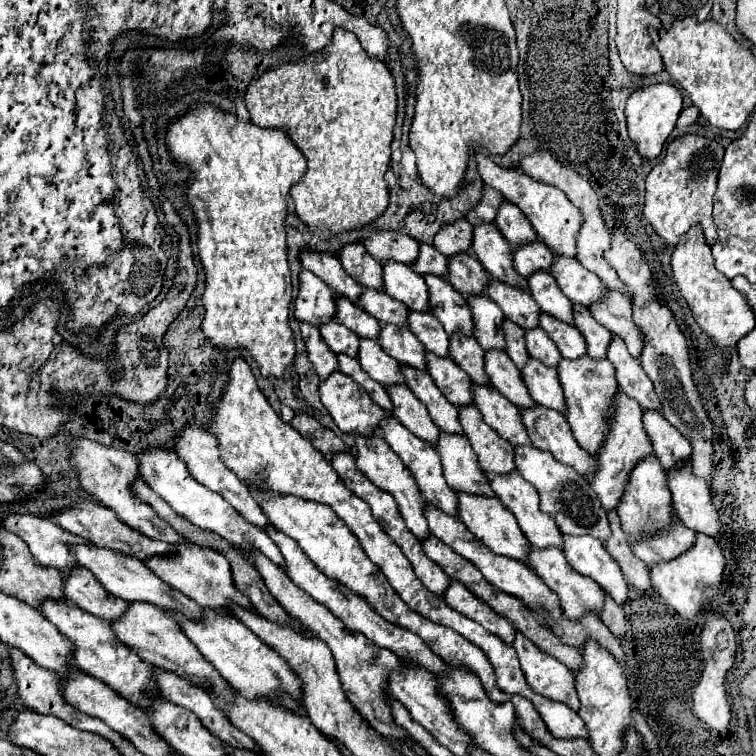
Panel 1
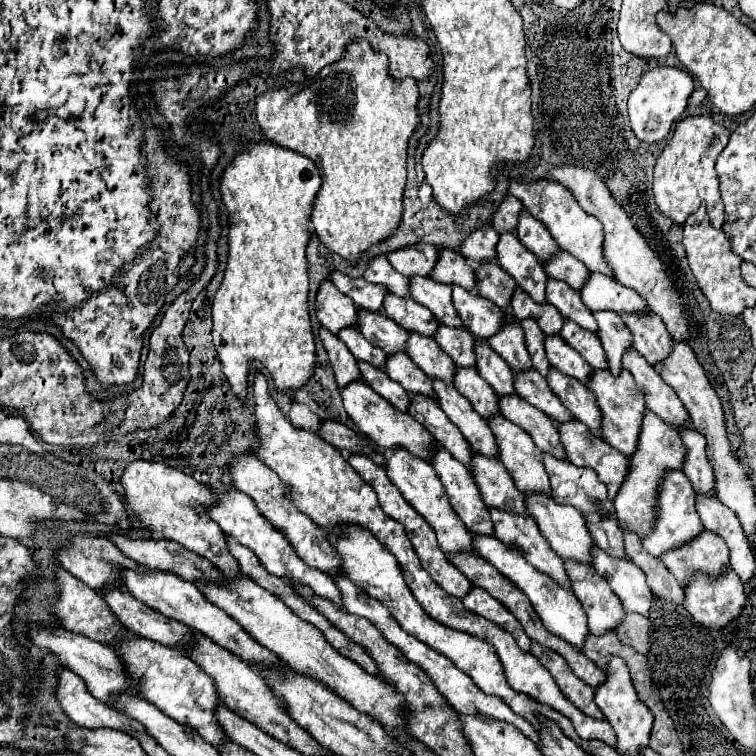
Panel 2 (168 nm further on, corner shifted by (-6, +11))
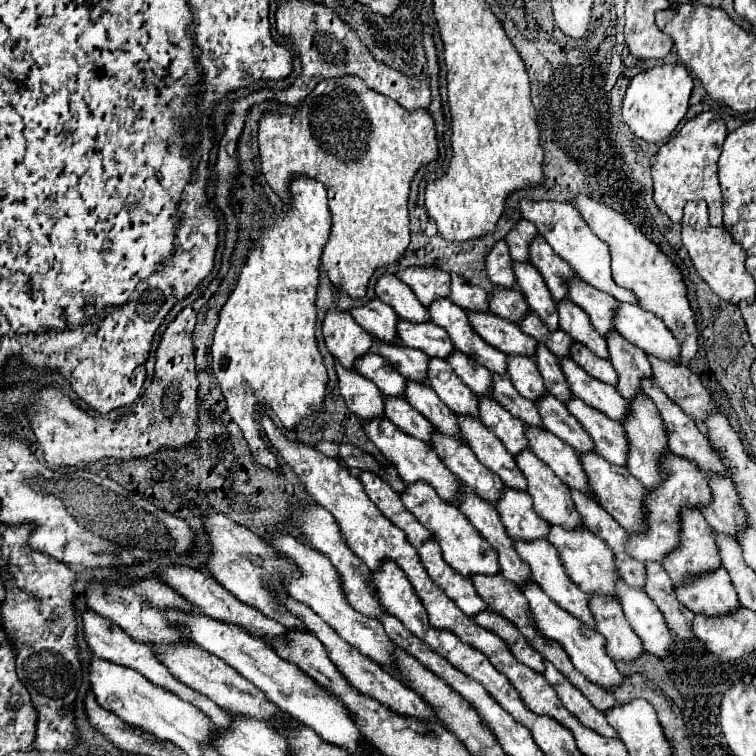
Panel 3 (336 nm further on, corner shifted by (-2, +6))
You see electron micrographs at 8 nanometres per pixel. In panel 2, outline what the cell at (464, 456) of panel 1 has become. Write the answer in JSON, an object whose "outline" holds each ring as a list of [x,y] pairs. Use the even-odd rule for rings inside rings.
{"outline":[[[473,455],[473,477],[487,507],[527,515],[525,495],[515,487],[509,471],[497,459]]]}

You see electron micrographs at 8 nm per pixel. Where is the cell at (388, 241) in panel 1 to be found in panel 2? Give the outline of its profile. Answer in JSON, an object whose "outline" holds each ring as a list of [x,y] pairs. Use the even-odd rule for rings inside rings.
{"outline":[[[423,241],[411,245],[409,249],[399,249],[387,255],[389,263],[405,277],[429,277],[435,263],[437,263],[439,251],[433,249],[433,245],[425,245]]]}

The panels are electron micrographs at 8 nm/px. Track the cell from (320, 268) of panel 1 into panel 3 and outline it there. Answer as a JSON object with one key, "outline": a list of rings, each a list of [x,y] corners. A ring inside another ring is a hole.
{"outline":[[[379,298],[369,300],[365,306],[351,308],[349,314],[371,336],[387,342],[397,342],[397,332],[395,332],[397,314],[395,310],[391,310],[391,306],[385,306],[385,302],[381,302]]]}

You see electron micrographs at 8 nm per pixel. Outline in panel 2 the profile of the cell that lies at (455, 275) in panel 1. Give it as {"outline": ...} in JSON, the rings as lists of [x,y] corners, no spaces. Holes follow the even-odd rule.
{"outline":[[[481,263],[477,269],[477,293],[501,309],[509,307],[517,283],[497,263]]]}

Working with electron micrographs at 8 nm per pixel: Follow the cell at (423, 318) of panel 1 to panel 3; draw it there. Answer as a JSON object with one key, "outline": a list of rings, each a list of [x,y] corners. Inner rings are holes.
{"outline":[[[459,350],[453,352],[453,356],[447,358],[449,366],[455,370],[455,374],[467,384],[475,394],[491,396],[491,372],[485,370],[479,362],[473,362],[473,358],[461,354]]]}

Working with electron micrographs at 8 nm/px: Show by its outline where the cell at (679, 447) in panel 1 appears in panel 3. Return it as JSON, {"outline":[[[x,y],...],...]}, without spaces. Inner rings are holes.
{"outline":[[[705,474],[707,484],[711,488],[711,500],[699,506],[699,512],[709,522],[709,526],[717,532],[725,532],[735,538],[737,526],[743,522],[743,512],[737,508],[737,492],[729,478],[713,478],[713,474]]]}

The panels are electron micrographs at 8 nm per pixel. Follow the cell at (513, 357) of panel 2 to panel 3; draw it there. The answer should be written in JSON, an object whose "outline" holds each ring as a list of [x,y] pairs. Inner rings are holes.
{"outline":[[[507,356],[507,374],[513,382],[513,386],[529,400],[541,398],[547,390],[543,386],[543,378],[533,362],[533,358],[521,358],[521,356]]]}

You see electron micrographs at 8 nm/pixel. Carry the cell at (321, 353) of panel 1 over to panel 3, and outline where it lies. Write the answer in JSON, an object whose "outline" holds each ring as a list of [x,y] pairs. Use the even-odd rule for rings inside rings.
{"outline":[[[337,360],[335,370],[339,376],[339,392],[353,414],[363,420],[383,416],[383,396],[373,382],[369,382],[355,370],[345,370],[345,366],[341,366],[341,362]]]}

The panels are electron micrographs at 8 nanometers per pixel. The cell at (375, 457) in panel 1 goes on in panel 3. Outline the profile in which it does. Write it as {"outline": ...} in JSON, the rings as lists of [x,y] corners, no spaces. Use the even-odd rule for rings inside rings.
{"outline":[[[415,482],[407,484],[405,490],[401,492],[401,500],[405,508],[429,530],[433,532],[435,542],[441,546],[445,562],[457,570],[463,576],[469,574],[497,574],[499,572],[499,562],[497,562],[497,552],[479,536],[477,530],[473,530],[471,522],[461,514],[461,510],[455,504],[445,502],[443,498],[437,496],[437,492],[427,484],[427,482]]]}

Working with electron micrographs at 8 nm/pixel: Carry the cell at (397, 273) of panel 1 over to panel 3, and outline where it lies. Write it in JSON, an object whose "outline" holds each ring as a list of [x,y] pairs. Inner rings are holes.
{"outline":[[[437,298],[433,302],[433,306],[427,306],[427,310],[429,310],[431,322],[445,328],[445,332],[449,334],[449,338],[457,350],[471,356],[473,360],[477,360],[491,372],[505,374],[505,368],[507,368],[505,358],[507,356],[501,354],[501,350],[483,342],[473,332],[473,328],[469,326],[467,314],[461,310],[461,306],[455,306],[453,302],[449,302],[449,298]]]}

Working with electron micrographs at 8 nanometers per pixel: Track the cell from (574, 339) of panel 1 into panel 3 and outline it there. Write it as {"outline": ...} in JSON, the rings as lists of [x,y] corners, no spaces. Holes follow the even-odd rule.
{"outline":[[[573,342],[569,356],[593,378],[597,378],[605,384],[611,384],[611,386],[617,384],[617,372],[613,370],[611,362],[605,358],[597,358],[587,346],[581,346],[581,342]]]}

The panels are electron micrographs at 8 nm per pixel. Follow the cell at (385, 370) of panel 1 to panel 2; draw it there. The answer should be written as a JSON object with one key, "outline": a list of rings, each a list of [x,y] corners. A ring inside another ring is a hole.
{"outline":[[[397,353],[393,357],[387,357],[385,373],[411,395],[425,395],[435,399],[433,381],[409,359],[407,353]]]}

